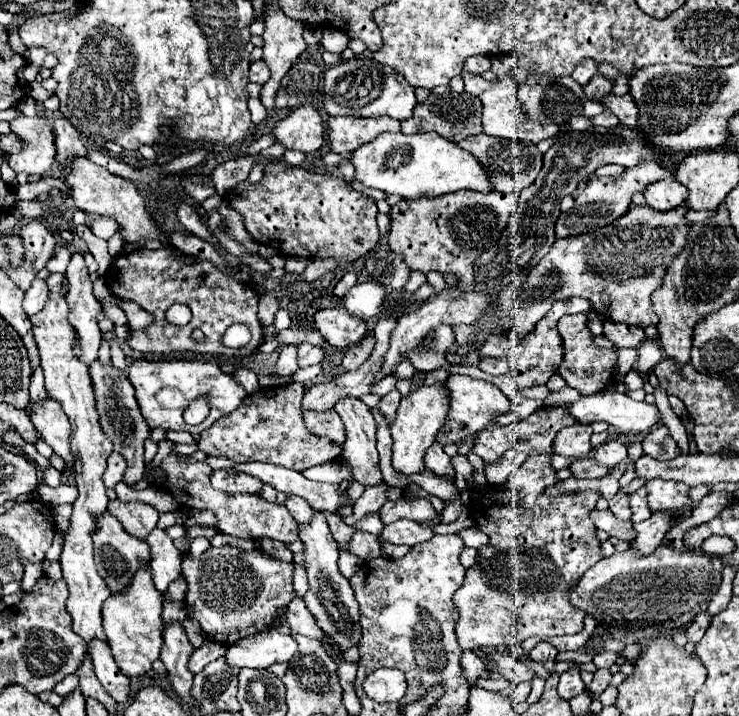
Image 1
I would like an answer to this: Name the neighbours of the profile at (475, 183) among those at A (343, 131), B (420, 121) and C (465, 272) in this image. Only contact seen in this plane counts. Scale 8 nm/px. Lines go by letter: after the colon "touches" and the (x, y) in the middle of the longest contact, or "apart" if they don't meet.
A: touches (375, 137)
B: touches (430, 131)
C: touches (447, 193)

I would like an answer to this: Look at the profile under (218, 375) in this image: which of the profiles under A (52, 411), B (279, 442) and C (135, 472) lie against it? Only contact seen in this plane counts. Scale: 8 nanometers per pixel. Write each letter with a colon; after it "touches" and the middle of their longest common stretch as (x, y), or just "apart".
A: apart
B: touches (225, 415)
C: touches (137, 400)

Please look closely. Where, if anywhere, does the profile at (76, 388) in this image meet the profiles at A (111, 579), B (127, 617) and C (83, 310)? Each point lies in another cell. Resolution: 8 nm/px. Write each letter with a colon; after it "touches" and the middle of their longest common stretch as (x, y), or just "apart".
A: touches (93, 555)
B: touches (102, 618)
C: touches (73, 341)

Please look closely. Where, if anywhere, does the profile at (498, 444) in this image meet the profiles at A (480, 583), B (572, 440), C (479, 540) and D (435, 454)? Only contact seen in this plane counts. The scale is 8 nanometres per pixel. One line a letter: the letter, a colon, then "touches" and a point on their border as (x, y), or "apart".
A: touches (539, 454)
B: touches (557, 433)
C: apart
D: apart

